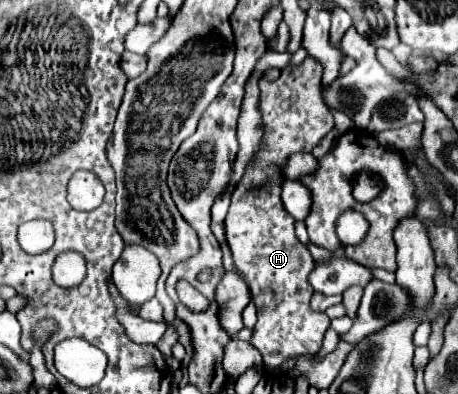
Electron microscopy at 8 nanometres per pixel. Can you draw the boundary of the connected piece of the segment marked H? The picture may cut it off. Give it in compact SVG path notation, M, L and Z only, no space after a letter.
M306 58L298 66L286 66L280 70L280 78L268 82L266 78L260 80L260 112L264 120L264 140L262 150L248 166L244 178L232 192L232 204L226 216L226 240L232 250L234 266L244 276L252 302L258 308L258 322L252 330L250 344L260 350L264 356L264 364L282 364L288 358L300 354L314 354L322 348L322 338L330 326L330 318L324 312L314 312L310 308L310 296L314 290L308 284L308 274L314 268L314 260L308 248L296 238L294 234L294 218L284 210L280 192L282 192L282 166L294 152L310 152L318 142L334 128L332 112L328 112L326 104L322 102L322 66L314 58Z

